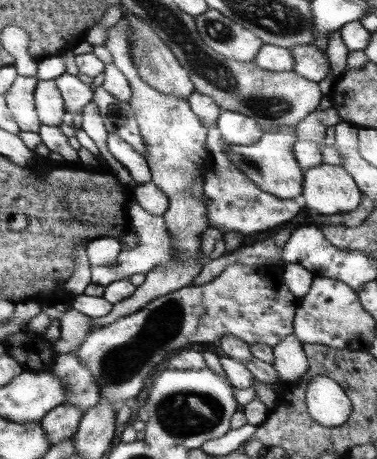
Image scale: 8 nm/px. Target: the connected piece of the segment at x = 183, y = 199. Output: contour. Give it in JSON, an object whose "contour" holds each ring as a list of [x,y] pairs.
{"contour":[[[125,16],[114,26],[106,27],[106,40],[103,44],[110,52],[113,63],[126,75],[131,86],[131,97],[128,101],[139,126],[142,139],[146,144],[146,156],[143,156],[151,171],[151,182],[164,192],[170,202],[169,208],[162,216],[166,231],[175,248],[175,258],[166,266],[161,264],[147,272],[146,279],[129,298],[113,305],[106,316],[93,318],[93,330],[108,326],[118,319],[132,314],[156,298],[170,292],[188,287],[199,276],[202,270],[200,234],[210,228],[208,209],[204,207],[204,178],[210,155],[206,149],[207,128],[200,117],[192,112],[190,103],[173,94],[164,94],[146,84],[138,74],[131,61],[131,46],[127,36],[131,31]]]}

